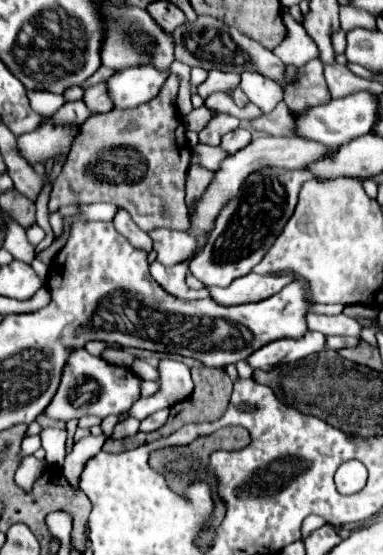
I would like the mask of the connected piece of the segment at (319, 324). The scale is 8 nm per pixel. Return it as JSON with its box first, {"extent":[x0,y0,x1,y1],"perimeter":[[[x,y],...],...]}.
{"extent":[306,314,360,336],"perimeter":[[[308,314],[306,317],[308,330],[322,332],[324,336],[328,334],[342,334],[342,336],[360,336],[360,324],[346,316],[346,314],[338,314],[338,316],[322,316],[322,314]]]}

